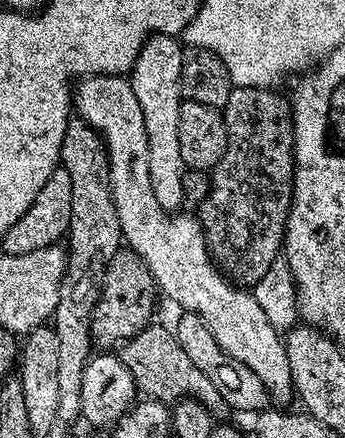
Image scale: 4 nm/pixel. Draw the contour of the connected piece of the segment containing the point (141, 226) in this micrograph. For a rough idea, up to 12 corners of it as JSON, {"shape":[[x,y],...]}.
{"shape":[[125,76],[83,77],[125,244],[216,343],[293,398],[283,334],[150,178],[144,111]]}

